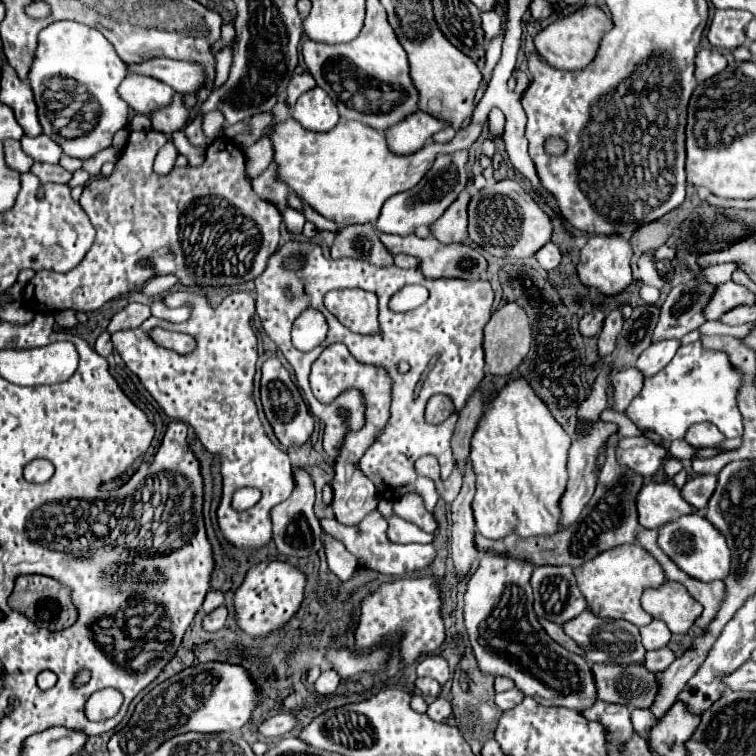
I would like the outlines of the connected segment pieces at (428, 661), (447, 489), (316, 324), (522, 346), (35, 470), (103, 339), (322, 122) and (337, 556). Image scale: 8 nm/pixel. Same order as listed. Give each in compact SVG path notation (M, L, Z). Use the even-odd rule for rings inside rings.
M433 654L433 656L427 656L425 660L419 662L417 666L417 676L423 678L423 676L431 676L435 678L439 684L445 684L449 678L451 678L451 670L449 670L449 664L443 656L439 654Z
M455 466L453 469L453 474L451 474L451 476L449 476L445 482L441 482L441 484L437 486L437 492L439 492L439 496L441 496L443 500L453 502L453 498L459 494L461 486L462 472Z
M305 310L303 316L299 316L291 330L293 346L303 352L311 352L317 348L325 336L327 336L327 320L319 310Z
M515 302L505 304L503 308L499 308L491 314L491 318L485 326L485 340L483 340L485 370L489 374L509 376L527 356L529 344L531 344L531 326L529 326L529 318L527 318L525 310Z
M39 458L39 460L33 460L33 462L29 462L25 466L25 480L27 482L39 482L39 484L43 484L43 482L51 480L53 472L55 472L53 464L49 460L41 460Z
M103 332L103 334L97 338L95 350L97 350L97 354L101 354L101 356L105 356L105 358L113 352L113 342L111 342L111 334L109 334L109 332Z
M313 88L313 92L299 96L293 106L293 118L311 132L329 132L339 122L333 100L321 88Z
M323 534L323 546L325 546L329 570L339 580L349 580L353 576L353 572L357 570L357 558L353 554L349 554L341 542L337 542L335 538L331 538L327 534Z

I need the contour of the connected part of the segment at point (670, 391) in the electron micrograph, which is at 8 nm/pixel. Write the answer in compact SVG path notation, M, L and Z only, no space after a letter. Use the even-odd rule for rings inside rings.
M701 342L681 346L675 358L663 368L663 372L645 378L641 394L629 404L625 414L641 430L655 430L665 442L683 438L687 428L695 422L715 424L725 438L737 438L743 434L741 416L737 410L737 390L741 374L731 368L723 352L703 350Z

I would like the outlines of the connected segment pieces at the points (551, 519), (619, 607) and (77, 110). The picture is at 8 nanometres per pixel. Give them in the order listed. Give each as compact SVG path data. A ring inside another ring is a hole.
M511 374L507 384L495 394L495 398L483 410L483 416L479 418L477 430L471 438L471 464L477 486L473 498L476 530L491 540L505 538L511 532L517 532L521 538L555 534L559 522L559 498L567 484L569 448L571 448L571 438L563 430L563 426L551 416L547 404L535 394L525 376ZM519 510L523 510L523 516L519 516L519 528L515 528Z
M621 544L615 548L605 550L603 554L595 556L593 560L583 562L581 566L573 568L577 586L587 600L587 608L599 618L621 618L635 626L645 626L653 618L641 608L641 592L647 586L659 586L665 576L659 568L659 562L637 544Z
M61 20L49 24L39 34L39 48L35 52L33 68L29 72L29 84L35 92L43 134L47 134L55 142L61 142L59 146L63 148L63 152L79 160L89 160L97 152L109 148L113 134L125 128L129 122L127 104L123 104L123 100L115 96L115 88L119 86L119 80L123 80L123 76L127 76L125 64L119 60L111 44L101 36L101 32L79 22Z

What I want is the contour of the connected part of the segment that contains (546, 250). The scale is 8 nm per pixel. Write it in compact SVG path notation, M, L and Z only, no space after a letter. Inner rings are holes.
M547 242L541 250L535 252L535 258L545 270L553 270L561 262L561 252L559 252L559 248L553 242Z

